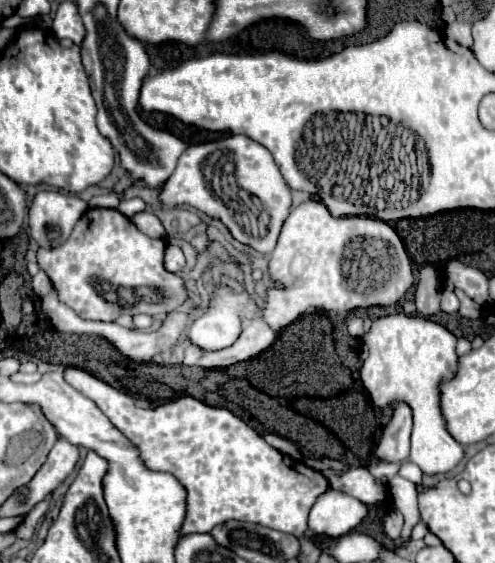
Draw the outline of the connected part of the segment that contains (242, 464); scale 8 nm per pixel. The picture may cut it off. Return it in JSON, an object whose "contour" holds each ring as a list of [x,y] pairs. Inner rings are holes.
{"contour":[[[78,365],[64,367],[64,379],[84,397],[92,399],[98,409],[110,419],[110,423],[138,447],[140,459],[150,471],[170,473],[186,489],[186,519],[180,529],[180,537],[190,533],[208,533],[212,527],[230,519],[258,523],[276,531],[290,533],[294,537],[302,537],[306,533],[308,511],[318,499],[318,495],[328,489],[328,481],[322,473],[306,467],[300,461],[296,461],[294,471],[294,459],[290,455],[284,455],[278,449],[266,445],[266,441],[262,441],[262,437],[250,425],[232,415],[228,409],[210,407],[189,395],[163,401],[158,407],[148,406],[146,409],[140,409],[136,407],[136,399],[133,396],[100,381],[90,371]]]}

